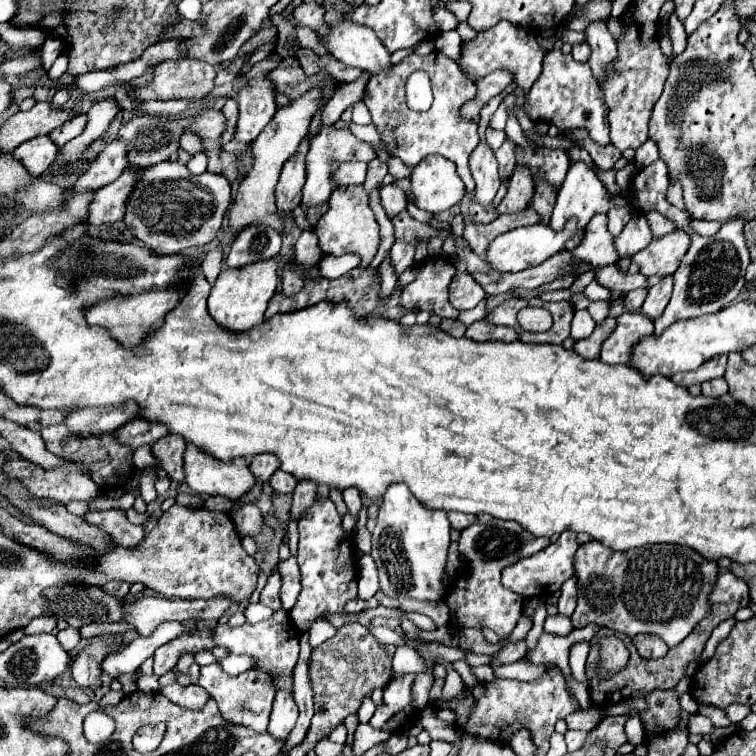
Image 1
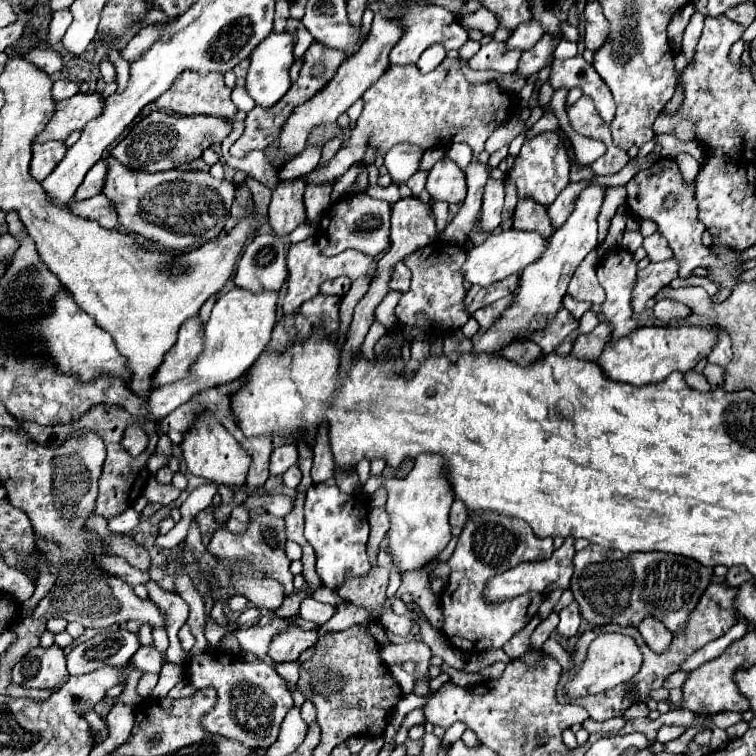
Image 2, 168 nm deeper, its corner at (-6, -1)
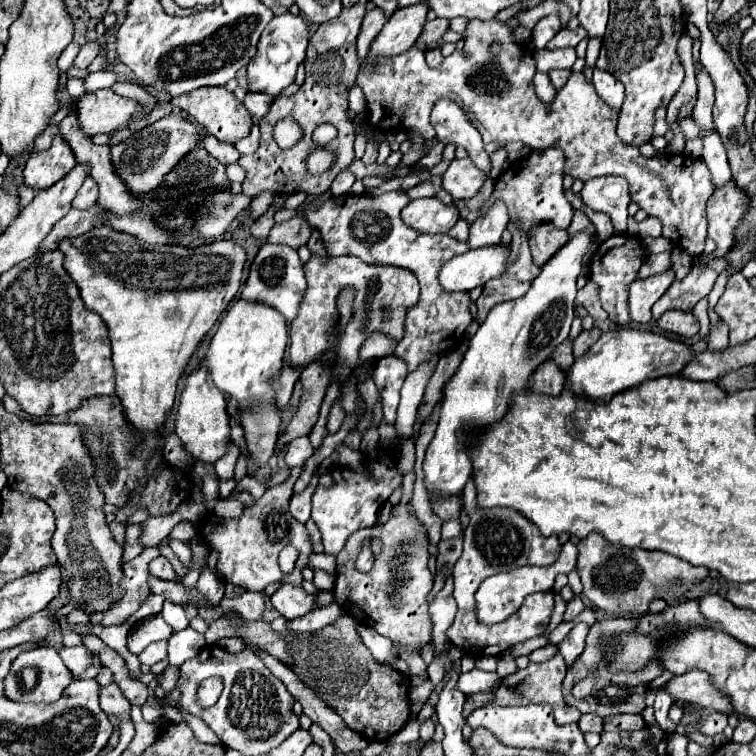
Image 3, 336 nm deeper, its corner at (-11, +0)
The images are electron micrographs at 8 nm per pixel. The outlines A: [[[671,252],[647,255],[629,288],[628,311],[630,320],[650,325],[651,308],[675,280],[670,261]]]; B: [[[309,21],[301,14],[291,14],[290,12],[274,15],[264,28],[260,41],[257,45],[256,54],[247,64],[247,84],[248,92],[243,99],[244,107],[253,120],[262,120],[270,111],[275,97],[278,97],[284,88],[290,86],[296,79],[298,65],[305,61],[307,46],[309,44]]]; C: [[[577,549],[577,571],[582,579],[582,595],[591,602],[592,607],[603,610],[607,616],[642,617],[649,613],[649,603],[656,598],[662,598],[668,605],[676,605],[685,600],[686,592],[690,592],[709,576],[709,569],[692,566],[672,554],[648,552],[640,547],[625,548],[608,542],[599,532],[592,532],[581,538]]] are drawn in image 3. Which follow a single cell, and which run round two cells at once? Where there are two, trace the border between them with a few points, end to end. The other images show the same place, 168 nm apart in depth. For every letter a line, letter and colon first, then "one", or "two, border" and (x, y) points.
A: two, border (671, 269), (654, 273), (645, 278), (636, 279)
B: two, border (249, 91), (261, 91), (274, 97)
C: one

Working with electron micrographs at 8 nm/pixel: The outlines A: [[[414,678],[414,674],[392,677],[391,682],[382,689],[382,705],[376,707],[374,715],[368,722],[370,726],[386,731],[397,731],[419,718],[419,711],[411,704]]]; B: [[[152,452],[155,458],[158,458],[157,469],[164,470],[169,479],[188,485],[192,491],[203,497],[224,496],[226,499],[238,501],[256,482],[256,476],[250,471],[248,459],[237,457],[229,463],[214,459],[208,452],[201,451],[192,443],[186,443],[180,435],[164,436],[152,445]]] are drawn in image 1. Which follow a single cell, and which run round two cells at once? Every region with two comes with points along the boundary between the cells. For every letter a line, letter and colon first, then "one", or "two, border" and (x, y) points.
A: one
B: two, border (187, 443), (182, 456), (184, 483)

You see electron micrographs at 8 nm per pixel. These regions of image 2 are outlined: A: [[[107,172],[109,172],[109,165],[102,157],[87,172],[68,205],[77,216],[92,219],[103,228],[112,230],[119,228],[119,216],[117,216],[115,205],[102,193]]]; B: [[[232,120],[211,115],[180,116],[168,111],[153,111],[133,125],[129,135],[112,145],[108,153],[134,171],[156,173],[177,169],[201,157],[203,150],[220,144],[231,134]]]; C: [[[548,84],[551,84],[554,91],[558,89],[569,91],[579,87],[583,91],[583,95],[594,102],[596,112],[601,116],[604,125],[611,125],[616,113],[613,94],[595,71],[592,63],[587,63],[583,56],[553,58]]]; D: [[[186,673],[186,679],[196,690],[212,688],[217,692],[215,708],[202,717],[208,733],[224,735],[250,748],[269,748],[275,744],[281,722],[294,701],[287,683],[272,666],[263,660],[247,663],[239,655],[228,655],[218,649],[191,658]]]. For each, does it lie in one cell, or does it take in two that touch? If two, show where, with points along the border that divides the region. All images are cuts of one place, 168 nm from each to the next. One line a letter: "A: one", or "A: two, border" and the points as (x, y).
A: two, border (101, 193), (99, 192), (95, 196), (80, 200), (74, 198)
B: one
C: one
D: one

